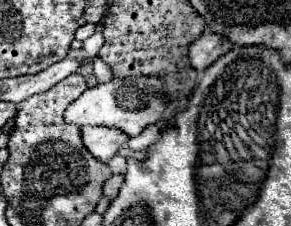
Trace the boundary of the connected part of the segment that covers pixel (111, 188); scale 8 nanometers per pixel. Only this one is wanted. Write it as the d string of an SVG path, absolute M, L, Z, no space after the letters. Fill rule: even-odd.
M111 176L107 182L105 182L105 188L103 188L103 194L107 196L107 198L115 198L117 194L119 194L119 188L121 188L121 184L123 184L123 176Z

